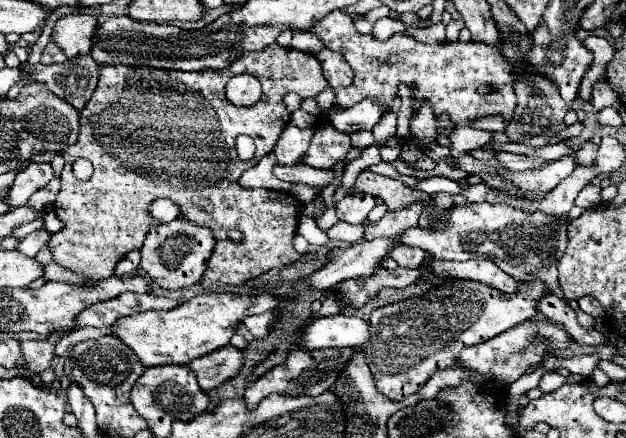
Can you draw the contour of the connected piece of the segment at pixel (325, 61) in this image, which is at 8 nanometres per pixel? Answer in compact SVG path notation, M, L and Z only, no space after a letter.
M323 48L315 54L315 58L321 62L323 74L329 82L331 88L341 88L341 86L349 86L353 82L353 70L351 66L345 62L341 52L333 52L329 48Z

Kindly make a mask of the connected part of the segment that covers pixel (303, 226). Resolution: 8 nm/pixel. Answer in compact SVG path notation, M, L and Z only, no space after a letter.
M301 216L299 218L299 226L297 226L297 232L309 242L309 244L317 244L317 246L323 246L329 238L323 230L317 228L315 220L309 218L309 216Z

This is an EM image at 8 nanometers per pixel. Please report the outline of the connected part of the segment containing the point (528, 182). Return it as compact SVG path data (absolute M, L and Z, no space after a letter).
M563 156L545 168L539 170L527 170L527 172L503 172L501 176L511 182L511 186L517 190L519 196L525 198L541 198L543 194L551 192L563 178L567 178L575 170L575 160L569 156Z

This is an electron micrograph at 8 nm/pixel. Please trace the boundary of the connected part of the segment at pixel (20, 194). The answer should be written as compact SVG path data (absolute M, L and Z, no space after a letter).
M29 164L27 168L23 168L17 174L17 178L15 178L15 182L13 182L11 190L9 190L7 204L11 208L25 206L29 196L33 192L37 192L39 188L43 188L51 178L53 178L51 164Z

